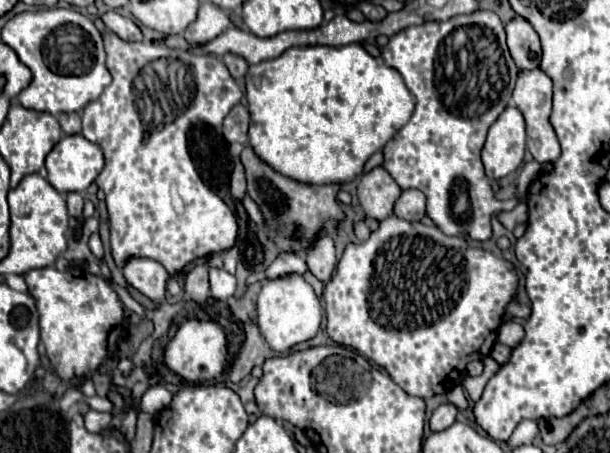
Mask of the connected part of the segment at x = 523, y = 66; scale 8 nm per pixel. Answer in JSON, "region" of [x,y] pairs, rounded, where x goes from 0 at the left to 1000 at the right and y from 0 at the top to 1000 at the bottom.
{"region":[[[844,40],[828,53],[831,66],[831,102],[851,155],[874,155],[887,141],[887,93],[874,57],[857,44]]]}

